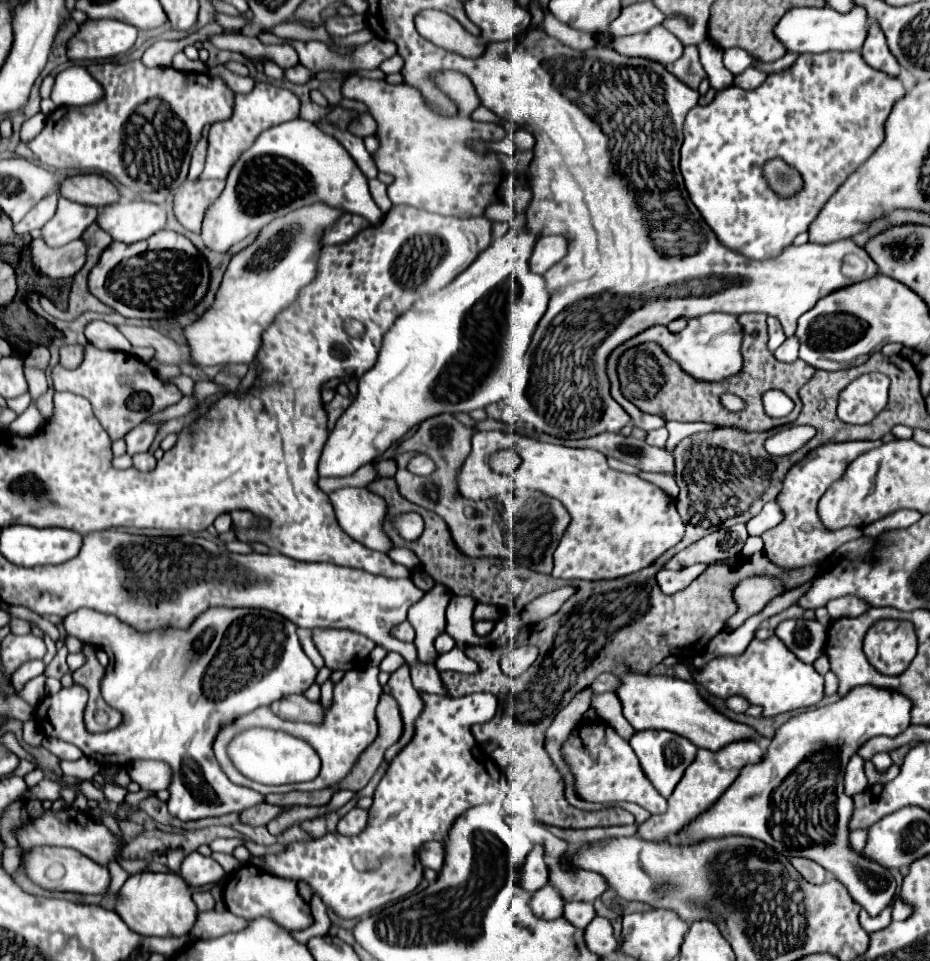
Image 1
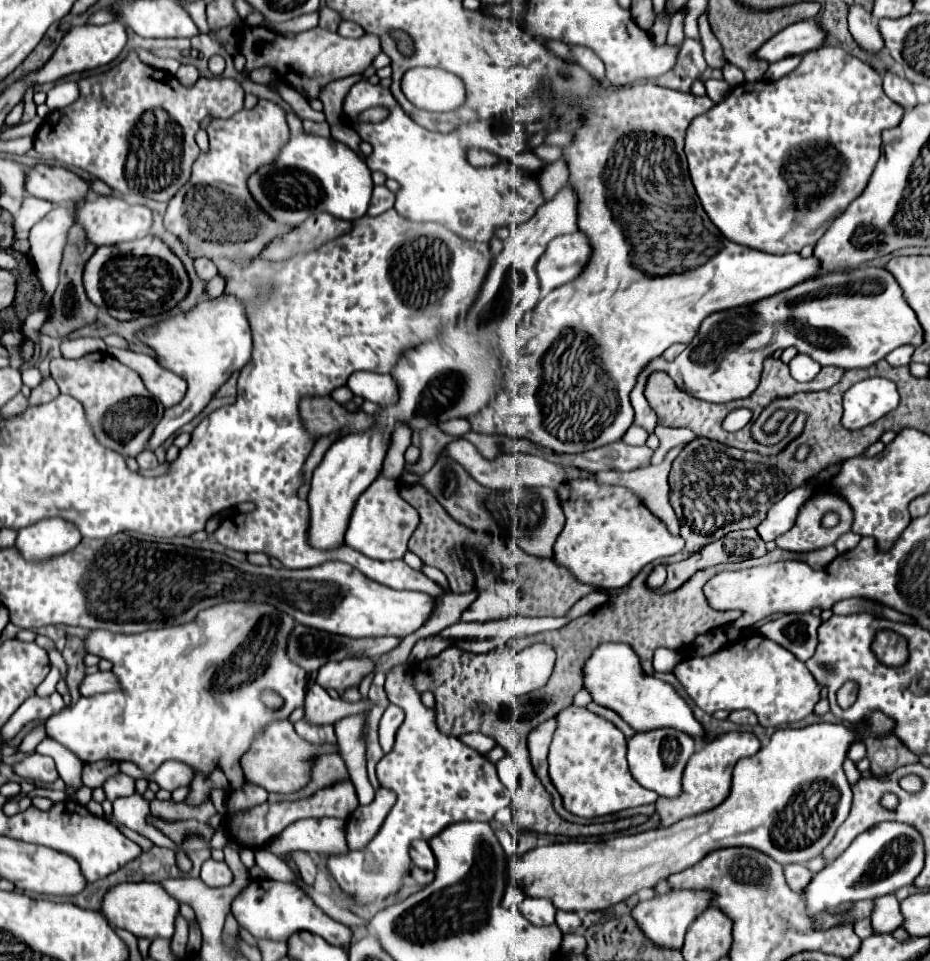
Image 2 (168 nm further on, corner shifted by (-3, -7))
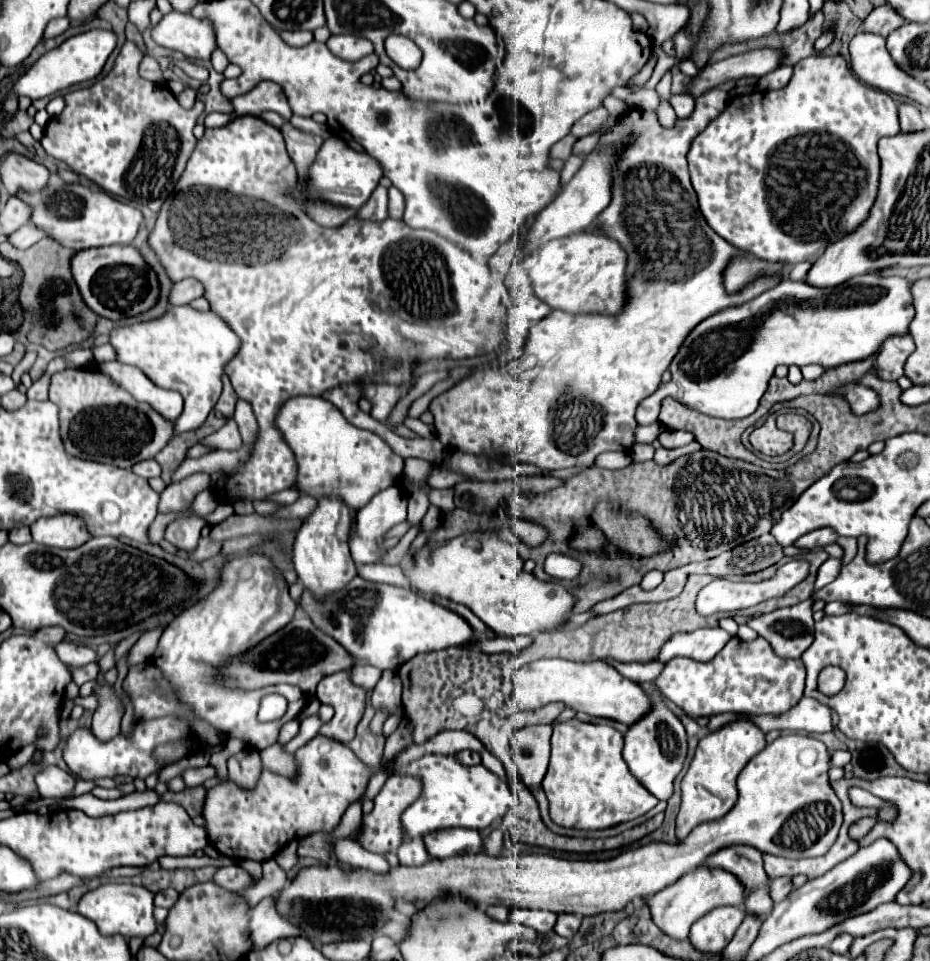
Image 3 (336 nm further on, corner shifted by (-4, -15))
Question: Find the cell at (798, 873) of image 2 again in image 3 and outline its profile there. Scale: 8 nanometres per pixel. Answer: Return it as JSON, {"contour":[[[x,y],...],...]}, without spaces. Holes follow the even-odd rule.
{"contour":[[[776,877],[772,879],[772,885],[770,885],[770,897],[774,899],[774,903],[780,903],[790,891],[792,891],[792,877]]]}

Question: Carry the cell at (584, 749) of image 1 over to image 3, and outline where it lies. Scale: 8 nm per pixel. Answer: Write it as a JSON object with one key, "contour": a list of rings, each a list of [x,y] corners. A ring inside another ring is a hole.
{"contour":[[[572,717],[570,721],[554,723],[552,755],[550,755],[550,765],[544,775],[542,787],[550,801],[550,817],[558,825],[574,827],[574,829],[606,829],[636,819],[646,811],[650,811],[652,807],[656,807],[658,799],[650,795],[644,787],[640,787],[640,783],[630,775],[622,759],[622,747],[624,747],[624,737],[614,727],[582,723],[576,717]]]}

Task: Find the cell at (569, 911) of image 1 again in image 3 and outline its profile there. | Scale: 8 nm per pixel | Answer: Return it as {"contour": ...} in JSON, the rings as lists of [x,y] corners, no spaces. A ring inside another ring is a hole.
{"contour":[[[558,915],[554,931],[566,939],[572,939],[576,935],[576,931],[580,929],[580,921],[582,919],[576,915]]]}

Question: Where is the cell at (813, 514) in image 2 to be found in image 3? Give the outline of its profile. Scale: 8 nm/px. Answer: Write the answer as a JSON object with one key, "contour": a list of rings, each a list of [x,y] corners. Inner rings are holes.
{"contour":[[[822,527],[822,529],[810,531],[808,535],[802,535],[794,543],[794,547],[798,547],[798,549],[816,549],[816,547],[826,547],[826,545],[836,543],[836,541],[838,541],[836,531],[832,531],[830,527]]]}

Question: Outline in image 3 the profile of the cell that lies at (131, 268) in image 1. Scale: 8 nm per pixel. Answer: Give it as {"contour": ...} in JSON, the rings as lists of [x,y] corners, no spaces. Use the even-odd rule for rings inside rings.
{"contour":[[[112,245],[80,251],[72,259],[72,275],[88,307],[92,307],[96,315],[110,321],[120,321],[150,311],[160,297],[160,281],[156,271],[132,245]]]}

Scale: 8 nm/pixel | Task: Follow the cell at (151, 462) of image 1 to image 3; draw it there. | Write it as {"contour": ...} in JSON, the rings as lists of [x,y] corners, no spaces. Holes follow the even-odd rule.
{"contour":[[[148,459],[148,461],[136,463],[136,467],[132,467],[132,471],[134,471],[138,477],[150,479],[150,477],[158,477],[158,475],[160,475],[160,465],[158,465],[154,459]]]}

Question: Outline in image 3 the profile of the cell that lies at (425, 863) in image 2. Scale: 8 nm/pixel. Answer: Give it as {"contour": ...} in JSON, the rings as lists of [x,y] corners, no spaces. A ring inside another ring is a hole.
{"contour":[[[412,839],[412,841],[406,841],[398,847],[398,859],[402,865],[424,865],[430,861],[428,857],[428,851],[422,843],[422,839]]]}

